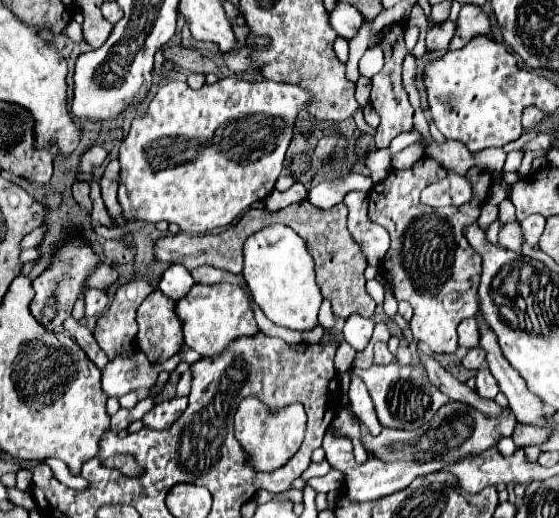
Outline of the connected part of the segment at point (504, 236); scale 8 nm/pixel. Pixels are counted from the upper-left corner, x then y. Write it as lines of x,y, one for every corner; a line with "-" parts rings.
519,221
504,224
500,227
498,242
503,248
518,252
521,250
523,235

